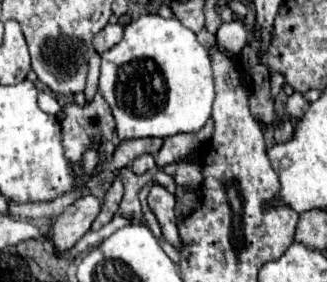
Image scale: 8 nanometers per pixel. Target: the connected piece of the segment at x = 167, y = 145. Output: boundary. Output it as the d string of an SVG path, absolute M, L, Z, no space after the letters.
M208 119L206 125L198 133L178 133L174 137L164 139L164 147L156 155L156 163L160 167L172 163L172 161L182 161L192 149L196 149L200 143L206 143L212 137L214 131L214 121Z

